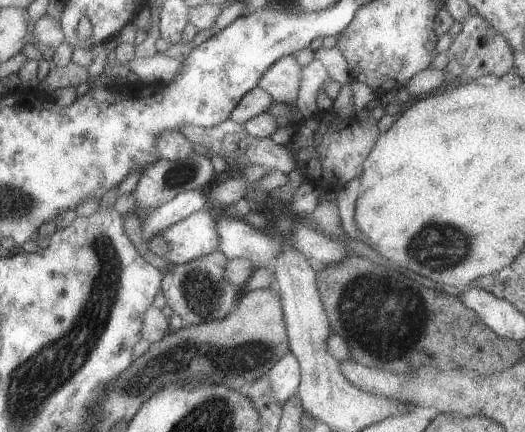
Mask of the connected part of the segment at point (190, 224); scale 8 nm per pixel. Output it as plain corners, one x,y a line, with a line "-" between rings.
212,208
196,212
166,230
166,233
150,239
152,251
172,262
172,265
184,265
207,258
220,251
222,244
219,223

